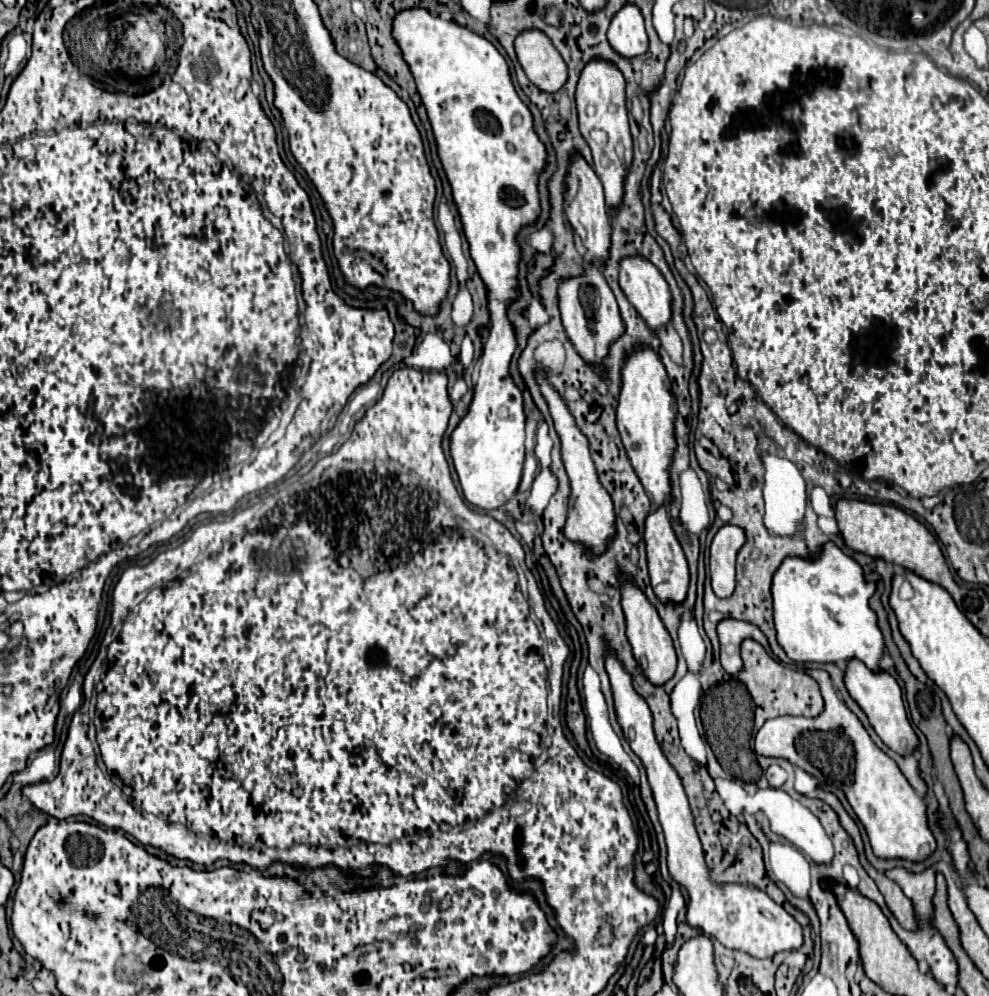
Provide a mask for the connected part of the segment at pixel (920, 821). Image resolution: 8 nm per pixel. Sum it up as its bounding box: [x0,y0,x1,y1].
[754,670,936,862]

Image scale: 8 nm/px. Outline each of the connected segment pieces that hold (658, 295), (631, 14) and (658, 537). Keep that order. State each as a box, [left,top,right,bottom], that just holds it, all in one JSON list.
[[620,256,670,330],[608,4,648,58],[644,508,688,602]]

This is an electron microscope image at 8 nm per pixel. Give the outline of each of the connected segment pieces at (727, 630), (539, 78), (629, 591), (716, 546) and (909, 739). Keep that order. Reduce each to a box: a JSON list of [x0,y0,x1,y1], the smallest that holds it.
[[716,620,768,674],[514,28,568,92],[620,584,676,684],[710,524,746,598],[844,660,918,754]]

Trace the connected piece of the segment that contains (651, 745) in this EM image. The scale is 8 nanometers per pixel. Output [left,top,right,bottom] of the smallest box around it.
[604,646,802,958]

